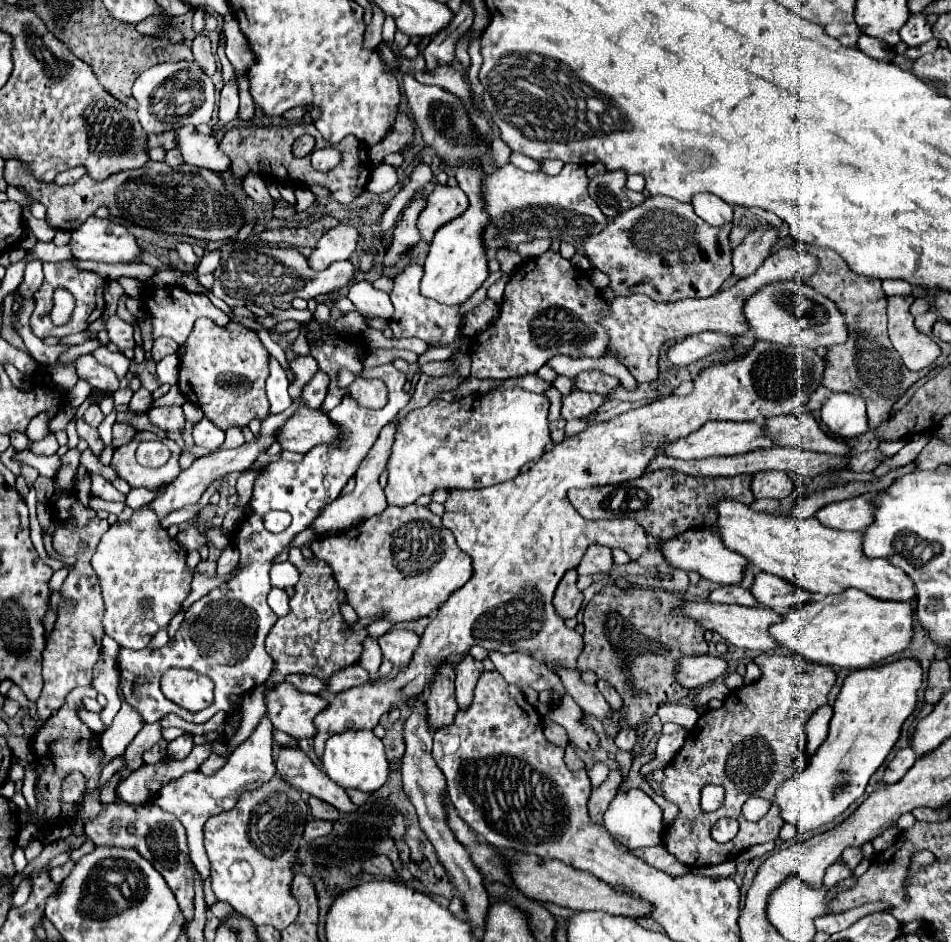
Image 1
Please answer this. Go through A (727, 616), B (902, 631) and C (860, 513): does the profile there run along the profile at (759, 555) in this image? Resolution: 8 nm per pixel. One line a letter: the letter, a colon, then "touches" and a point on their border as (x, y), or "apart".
A: apart
B: touches (863, 592)
C: touches (834, 529)

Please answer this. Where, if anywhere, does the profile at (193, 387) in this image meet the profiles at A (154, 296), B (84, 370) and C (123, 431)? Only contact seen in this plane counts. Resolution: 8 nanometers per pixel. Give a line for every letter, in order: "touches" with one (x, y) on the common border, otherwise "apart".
A: touches (207, 318)
B: apart
C: apart

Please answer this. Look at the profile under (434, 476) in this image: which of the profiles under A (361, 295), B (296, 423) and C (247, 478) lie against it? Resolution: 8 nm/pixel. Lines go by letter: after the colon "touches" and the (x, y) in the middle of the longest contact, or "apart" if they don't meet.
A: apart
B: apart
C: apart

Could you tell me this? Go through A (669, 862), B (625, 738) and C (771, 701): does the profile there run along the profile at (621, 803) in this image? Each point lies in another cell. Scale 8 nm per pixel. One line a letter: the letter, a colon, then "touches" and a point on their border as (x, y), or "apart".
A: touches (647, 847)
B: apart
C: touches (661, 835)

